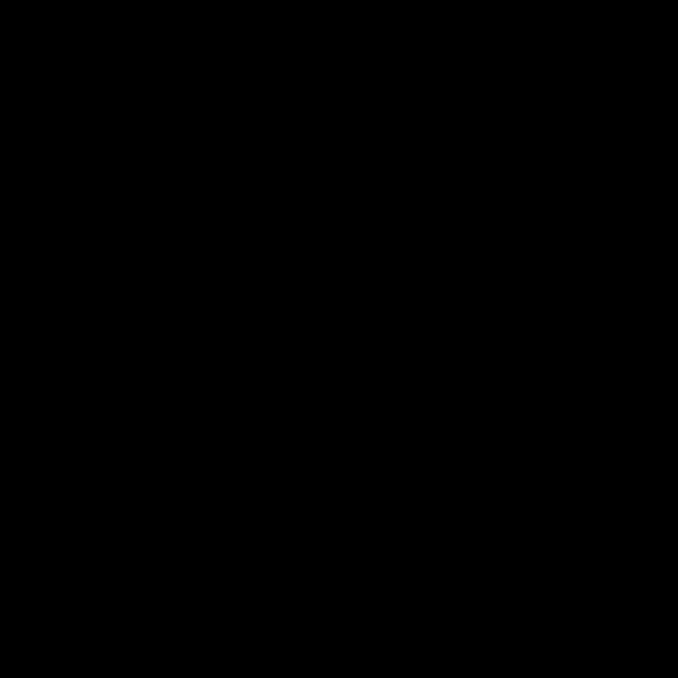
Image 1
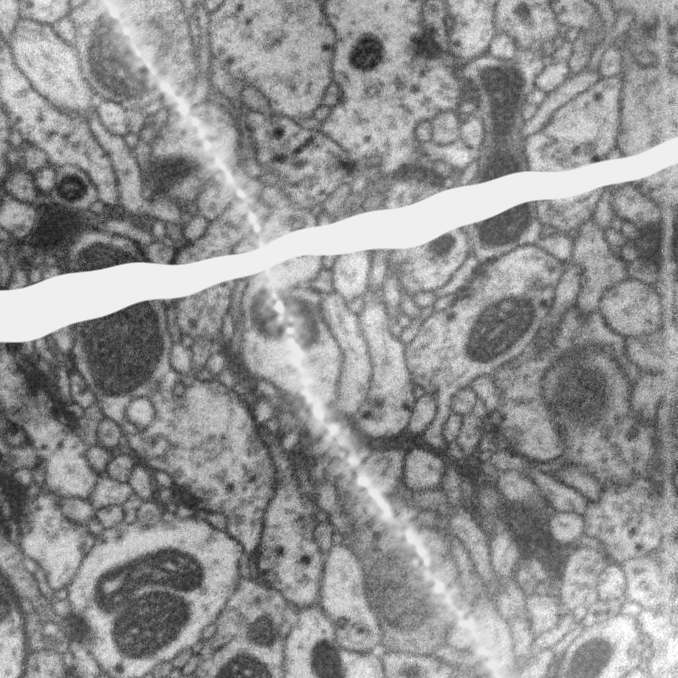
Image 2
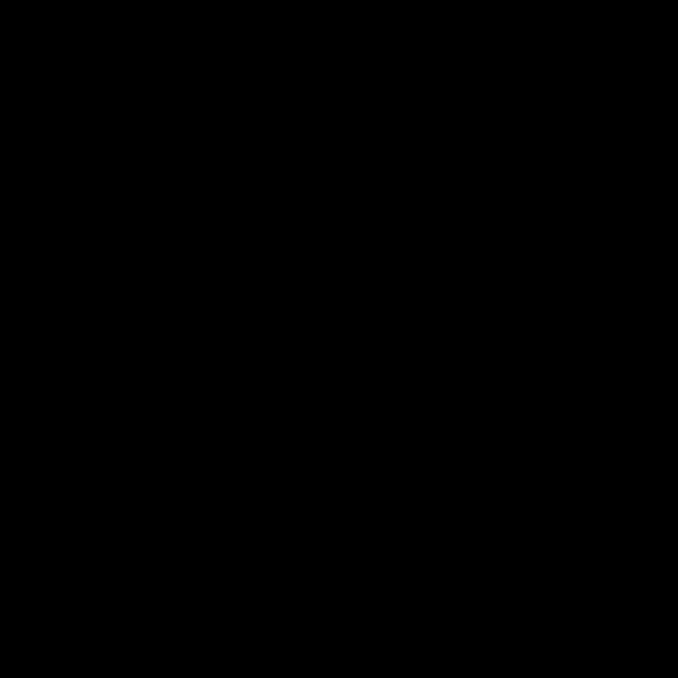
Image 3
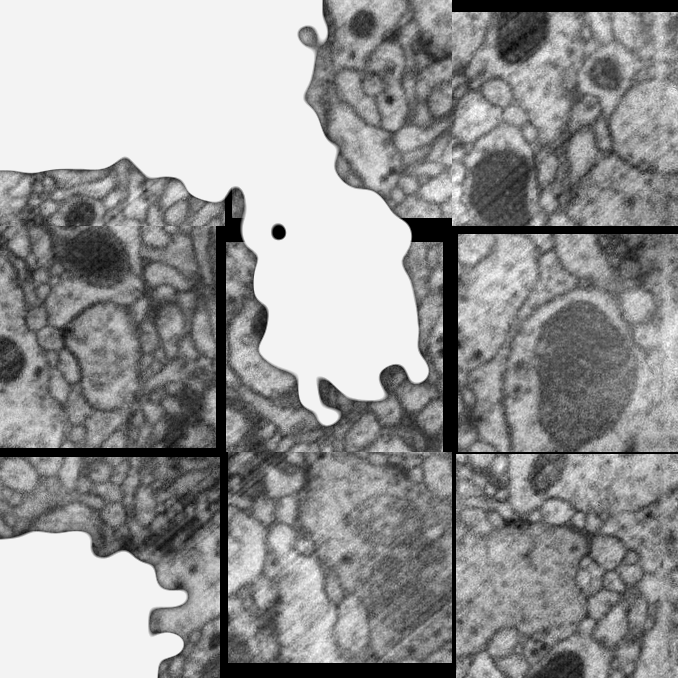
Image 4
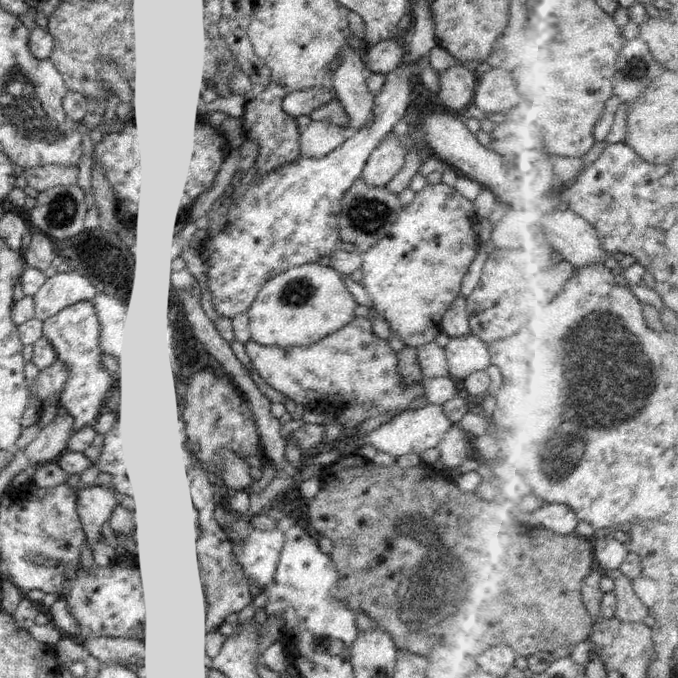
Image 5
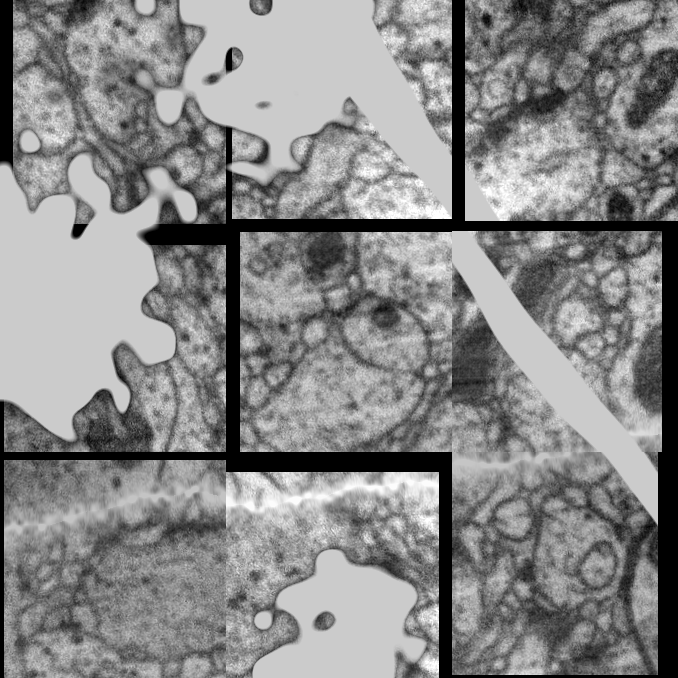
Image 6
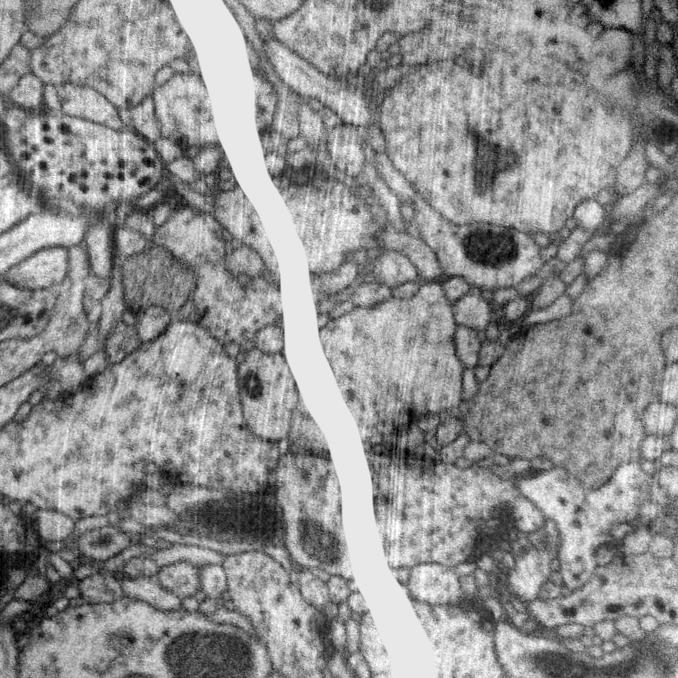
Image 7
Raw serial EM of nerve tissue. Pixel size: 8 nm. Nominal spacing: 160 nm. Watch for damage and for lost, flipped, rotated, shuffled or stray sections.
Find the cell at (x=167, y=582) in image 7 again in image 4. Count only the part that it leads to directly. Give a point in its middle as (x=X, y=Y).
(x=106, y=346)

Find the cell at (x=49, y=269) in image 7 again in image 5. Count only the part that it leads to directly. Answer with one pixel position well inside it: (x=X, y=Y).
(x=348, y=84)

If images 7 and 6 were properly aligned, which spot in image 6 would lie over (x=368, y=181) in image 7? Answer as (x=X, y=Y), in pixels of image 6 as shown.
(x=175, y=316)

